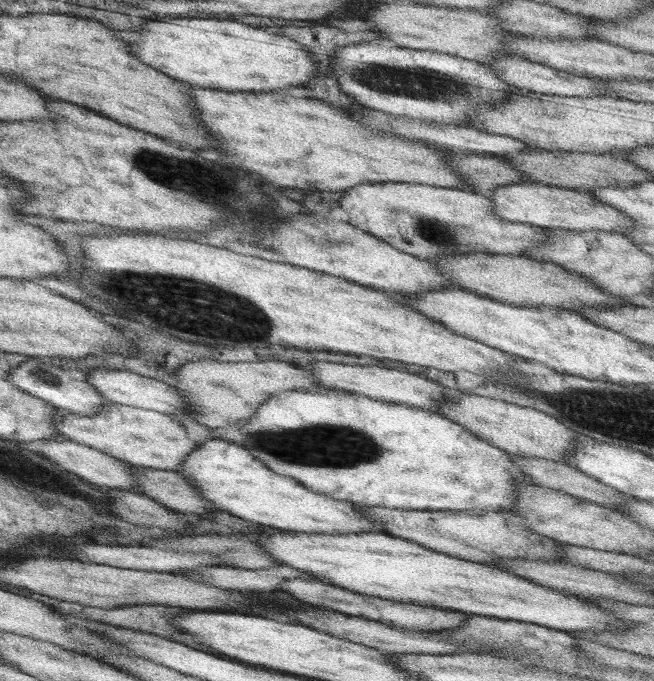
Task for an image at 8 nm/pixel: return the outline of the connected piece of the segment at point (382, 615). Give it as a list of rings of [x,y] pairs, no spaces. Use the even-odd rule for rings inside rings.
[[[292,578],[292,580],[284,580],[278,589],[294,596],[299,603],[375,620],[410,631],[454,630],[454,628],[460,628],[473,615],[460,610],[438,609],[416,602],[395,601],[379,596],[365,595],[318,580]]]

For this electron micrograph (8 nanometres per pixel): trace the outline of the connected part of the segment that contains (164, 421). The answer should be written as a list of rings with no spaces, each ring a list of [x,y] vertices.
[[[117,403],[102,408],[94,416],[58,410],[54,421],[58,433],[65,439],[96,448],[136,467],[178,471],[184,464],[184,458],[199,446],[198,442],[188,438],[181,420],[172,419],[163,412]]]

